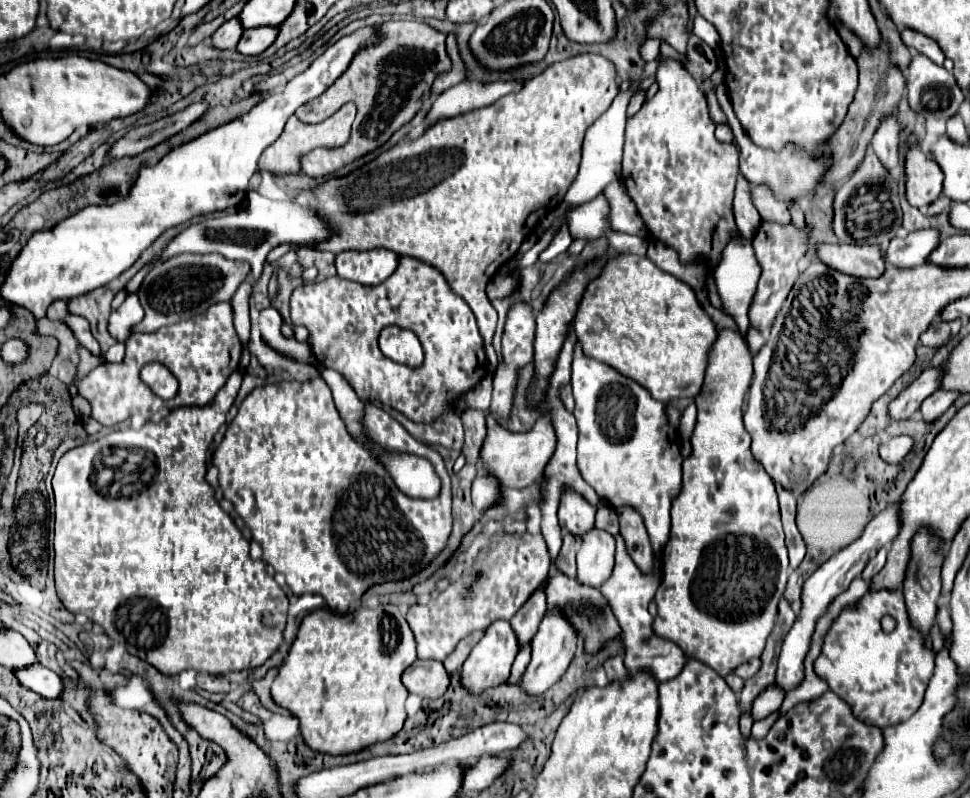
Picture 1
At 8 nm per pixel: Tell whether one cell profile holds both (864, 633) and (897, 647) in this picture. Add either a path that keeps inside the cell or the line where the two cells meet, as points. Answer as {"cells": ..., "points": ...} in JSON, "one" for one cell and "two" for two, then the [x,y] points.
{"cells":"one","points":[[885,644]]}

